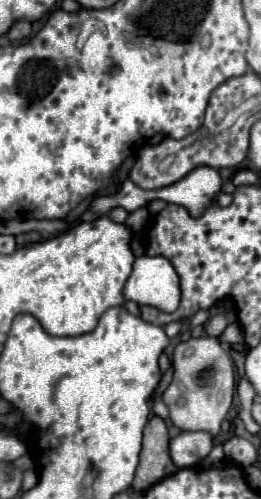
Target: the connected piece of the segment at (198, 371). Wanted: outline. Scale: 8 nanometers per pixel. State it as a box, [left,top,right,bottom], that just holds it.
[161,337,235,437]

